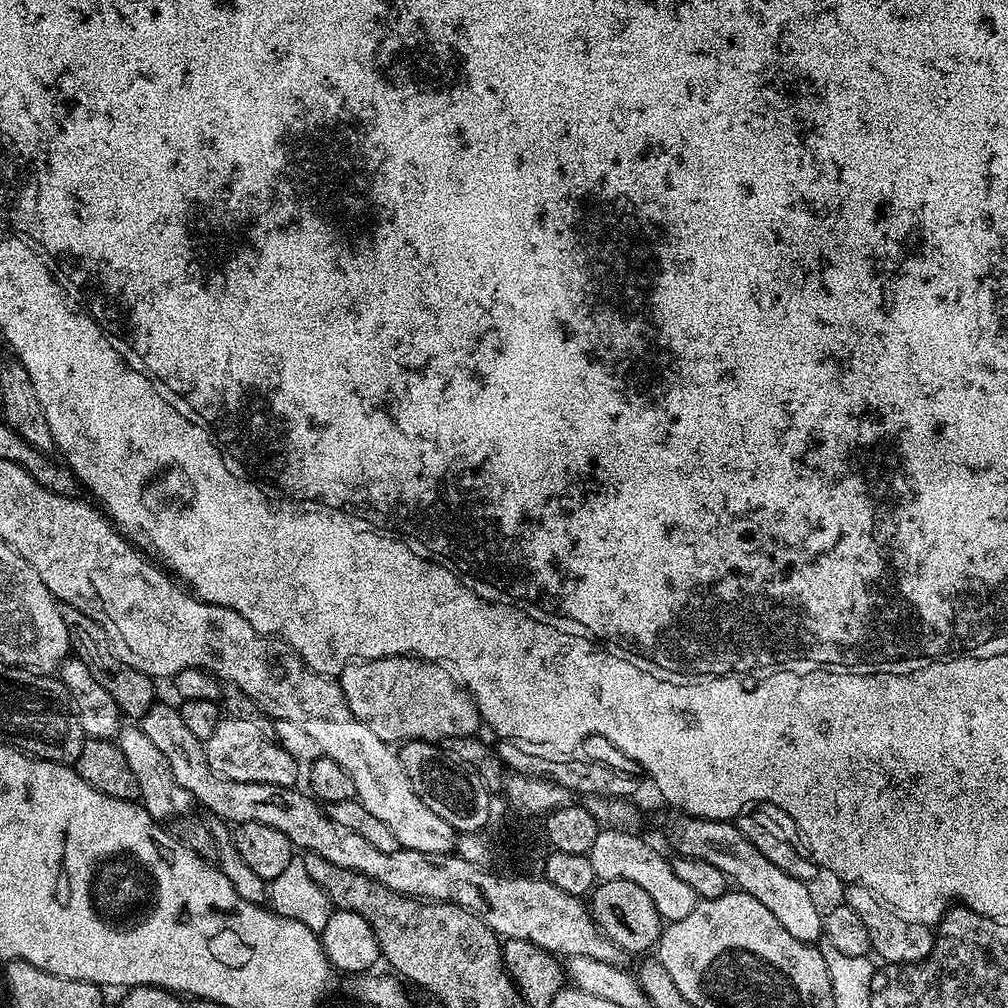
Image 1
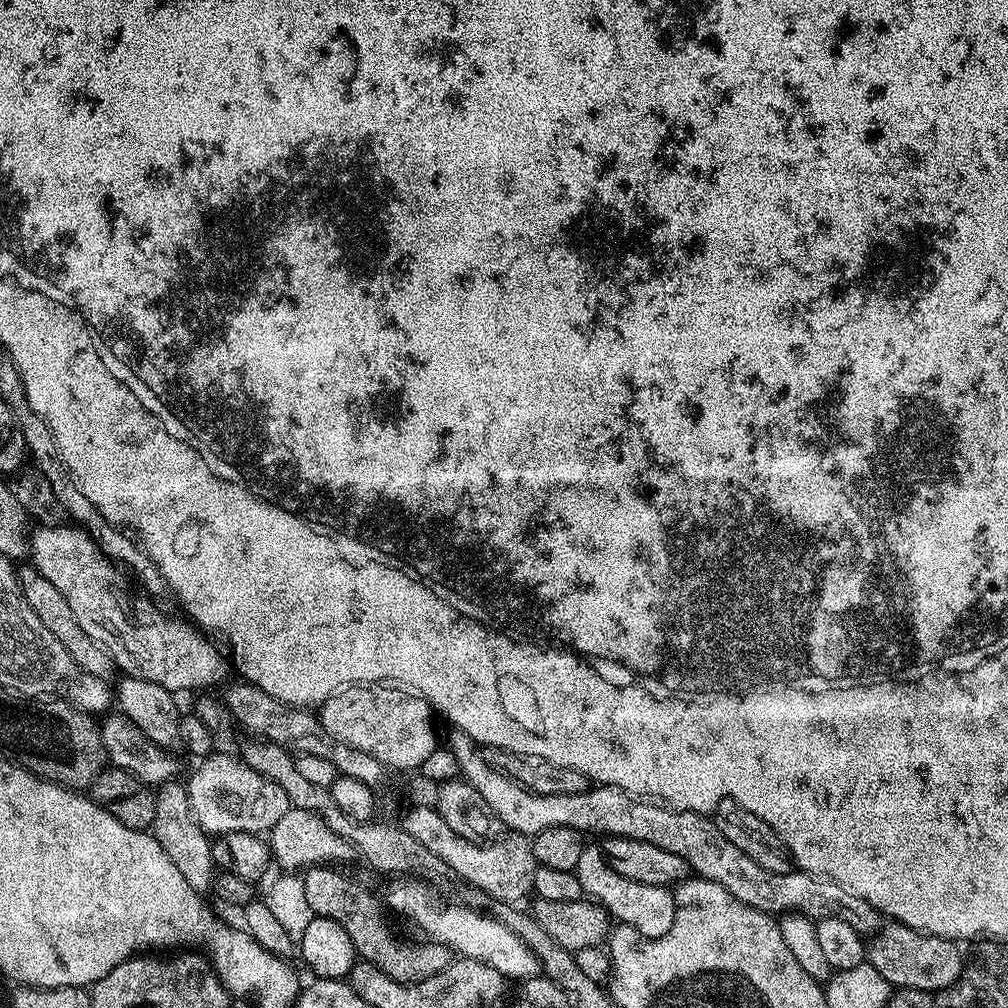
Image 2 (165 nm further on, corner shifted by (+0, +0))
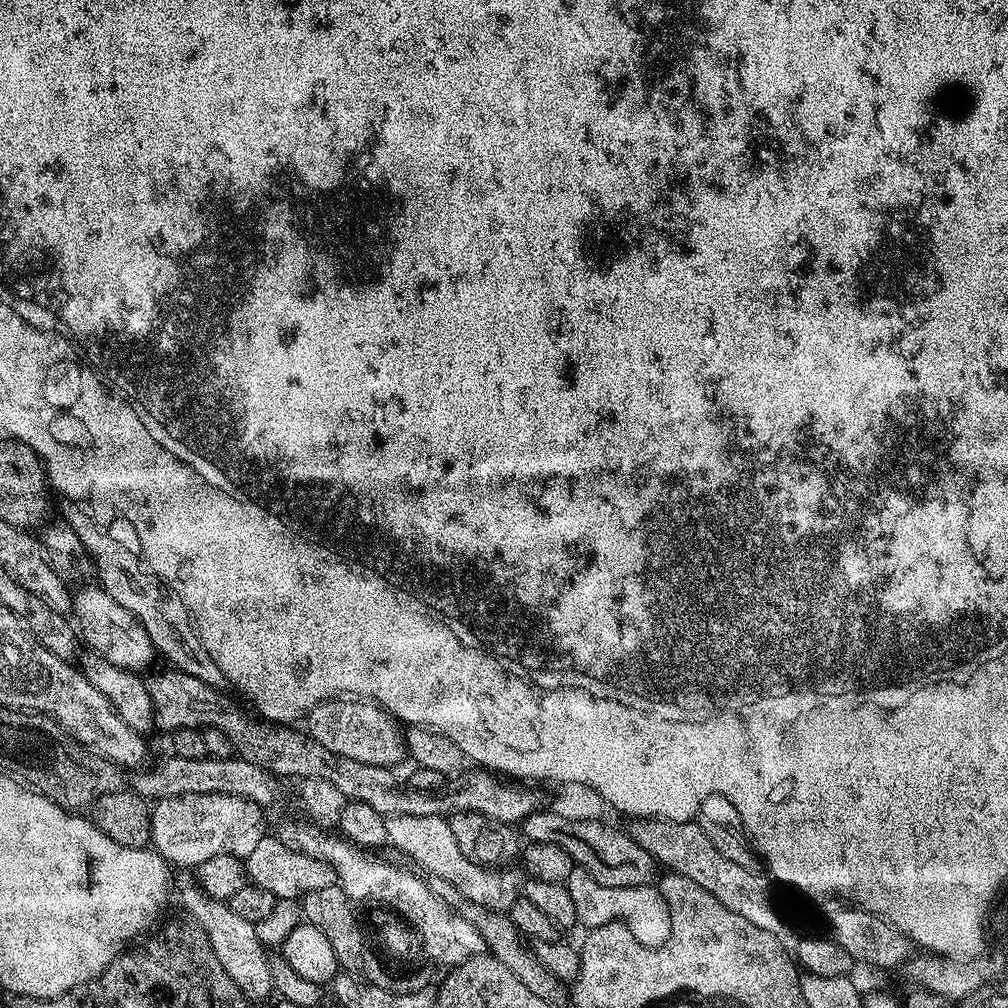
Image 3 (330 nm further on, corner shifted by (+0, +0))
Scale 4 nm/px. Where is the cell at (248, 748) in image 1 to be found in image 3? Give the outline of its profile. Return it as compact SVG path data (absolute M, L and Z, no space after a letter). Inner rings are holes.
M182 794L161 796L151 805L151 847L169 865L195 869L206 858L218 858L220 854L247 858L250 850L262 842L265 809L259 804L237 796L224 794Z

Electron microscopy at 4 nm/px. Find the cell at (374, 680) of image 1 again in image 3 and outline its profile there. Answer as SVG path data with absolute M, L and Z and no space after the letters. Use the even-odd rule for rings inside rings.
M360 698L322 700L309 710L306 723L306 731L314 742L322 742L326 750L334 750L334 754L342 758L354 758L354 762L382 767L396 766L400 759L405 759L401 725L392 713L385 712L375 702L365 702Z

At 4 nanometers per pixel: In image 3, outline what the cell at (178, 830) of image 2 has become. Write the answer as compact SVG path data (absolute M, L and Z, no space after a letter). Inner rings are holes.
M192 882L181 886L180 900L188 911L185 913L191 919L197 920L202 930L206 930L206 938L210 938L210 946L214 946L214 954L218 962L222 962L222 970L230 974L230 982L238 986L240 993L250 1002L264 1000L268 995L272 996L274 989L270 956L258 938L256 925L234 914L231 903L210 898Z

